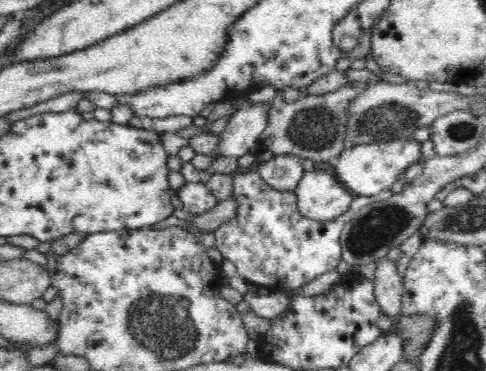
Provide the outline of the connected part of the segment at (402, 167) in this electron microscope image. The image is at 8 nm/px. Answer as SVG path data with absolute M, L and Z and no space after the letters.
M406 138L346 147L337 158L335 177L347 191L360 196L374 196L383 190L390 190L402 173L423 158L421 144L414 139Z

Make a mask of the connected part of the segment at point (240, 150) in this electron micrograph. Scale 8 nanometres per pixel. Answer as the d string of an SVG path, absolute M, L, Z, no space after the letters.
M271 103L266 105L256 104L251 105L248 109L240 109L232 117L230 117L230 122L222 134L220 134L220 139L218 144L218 158L224 157L236 157L240 158L246 154L255 153L260 147L260 139L262 132L266 130L268 126L268 110L270 110Z

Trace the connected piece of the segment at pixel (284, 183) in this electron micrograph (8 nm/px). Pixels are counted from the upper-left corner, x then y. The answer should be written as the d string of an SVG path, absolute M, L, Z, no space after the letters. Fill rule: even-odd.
M292 154L273 156L267 162L262 162L258 173L272 188L293 191L305 173L301 162L300 157Z

